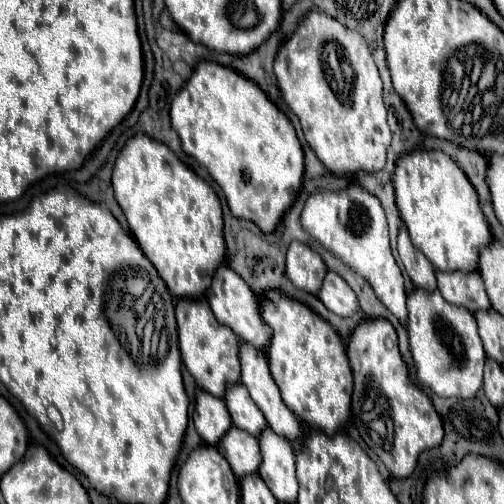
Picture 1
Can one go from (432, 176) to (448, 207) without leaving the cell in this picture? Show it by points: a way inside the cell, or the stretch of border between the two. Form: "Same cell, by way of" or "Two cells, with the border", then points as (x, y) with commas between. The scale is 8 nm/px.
Same cell, by way of (447, 186)

